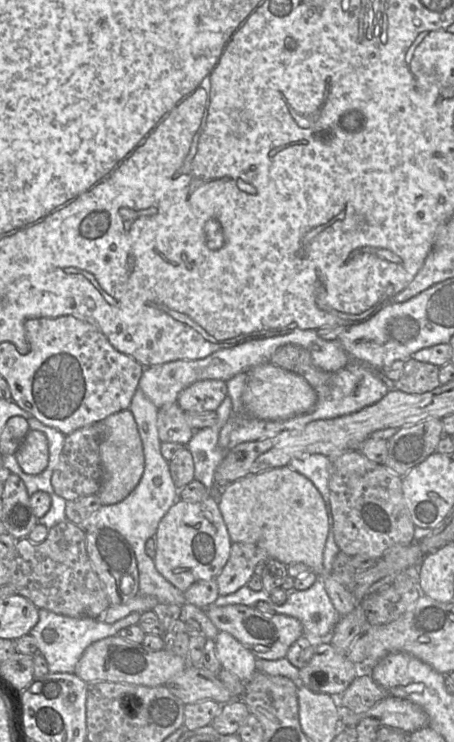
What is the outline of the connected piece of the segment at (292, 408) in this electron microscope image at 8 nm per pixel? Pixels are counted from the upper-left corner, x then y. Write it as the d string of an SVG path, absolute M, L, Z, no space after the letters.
M271 362L251 368L243 391L243 402L247 416L262 420L284 420L311 411L317 394L301 375L286 370Z

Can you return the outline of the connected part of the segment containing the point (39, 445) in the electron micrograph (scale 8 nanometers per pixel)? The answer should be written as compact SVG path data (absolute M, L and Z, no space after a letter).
M30 429L15 456L25 473L37 475L43 472L49 461L49 446L45 434Z

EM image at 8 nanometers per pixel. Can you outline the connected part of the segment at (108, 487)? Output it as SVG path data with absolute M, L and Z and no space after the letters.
M129 409L114 413L101 421L102 435L99 453L102 464L102 481L96 495L101 505L124 500L138 485L144 472L142 441L133 414Z

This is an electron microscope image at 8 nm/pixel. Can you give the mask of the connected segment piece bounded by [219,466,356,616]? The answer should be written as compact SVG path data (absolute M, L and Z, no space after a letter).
M289 466L270 469L255 475L247 475L221 489L219 510L233 542L254 544L265 550L270 559L278 560L288 566L303 563L317 574L340 616L351 613L356 607L353 595L331 575L323 577L323 552L329 533L328 514L325 502L314 484Z

